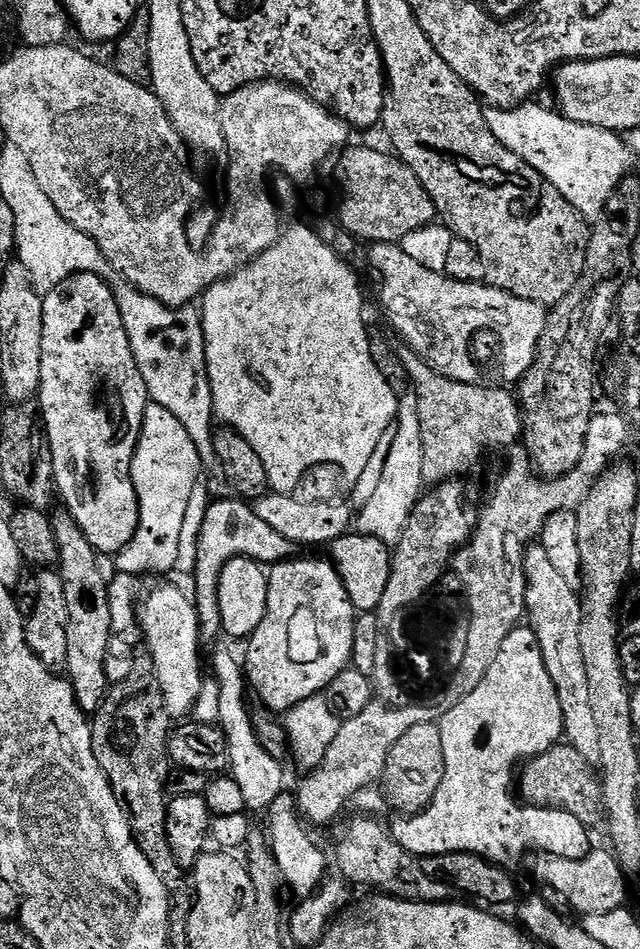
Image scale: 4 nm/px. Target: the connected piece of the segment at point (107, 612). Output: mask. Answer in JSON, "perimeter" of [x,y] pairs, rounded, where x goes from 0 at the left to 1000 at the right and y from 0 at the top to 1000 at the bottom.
{"perimeter":[[[109,542],[81,544],[84,561],[94,572],[91,602],[100,612],[100,625],[106,635],[106,699],[109,713],[119,734],[133,747],[144,748],[172,729],[166,710],[169,682],[175,680],[178,667],[173,658],[172,620],[178,610],[178,590],[173,585],[158,584],[131,566],[122,550]]]}

